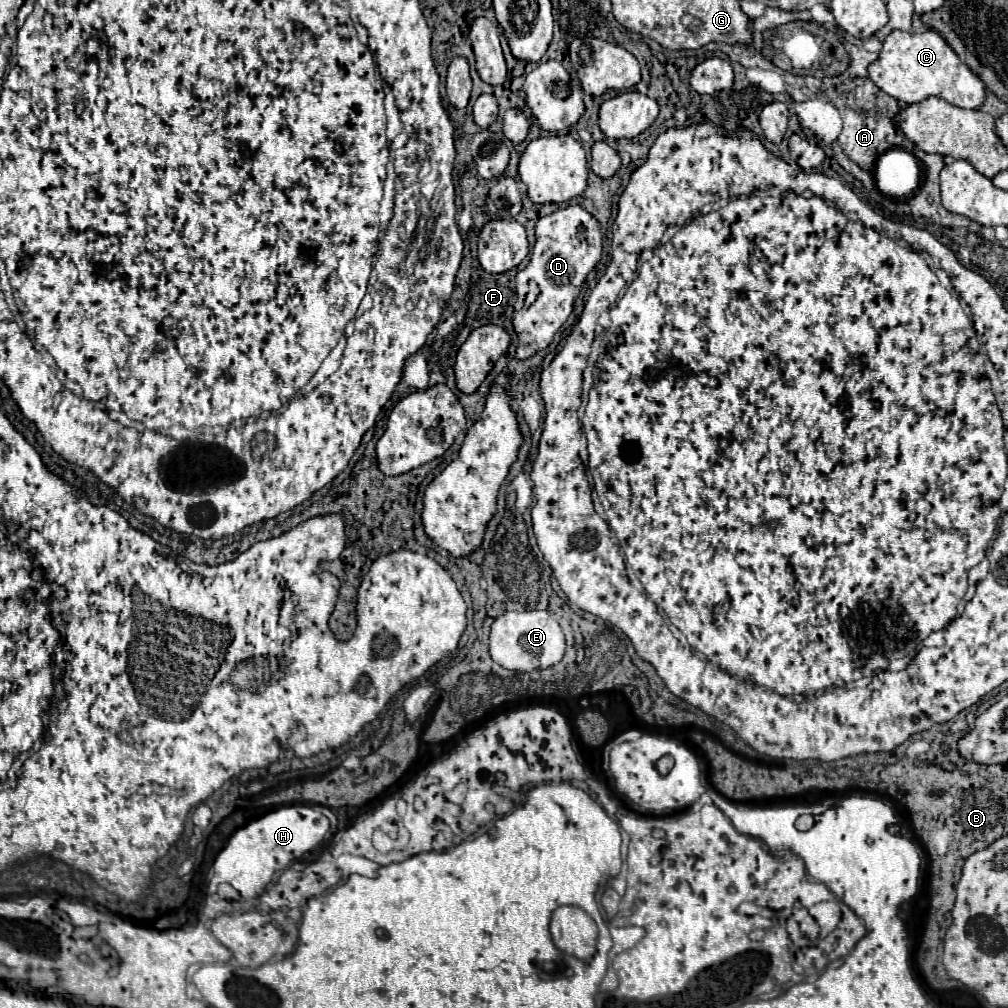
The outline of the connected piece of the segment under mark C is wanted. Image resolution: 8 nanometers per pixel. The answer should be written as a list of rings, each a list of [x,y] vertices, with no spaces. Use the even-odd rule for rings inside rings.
[[[892,31],[884,41],[880,57],[868,67],[868,75],[884,93],[904,105],[920,103],[930,95],[936,95],[962,109],[980,109],[986,99],[986,87],[982,79],[958,59],[958,55],[936,31]]]

